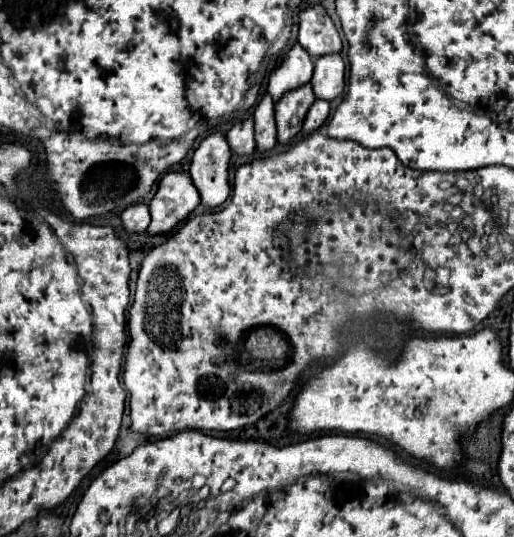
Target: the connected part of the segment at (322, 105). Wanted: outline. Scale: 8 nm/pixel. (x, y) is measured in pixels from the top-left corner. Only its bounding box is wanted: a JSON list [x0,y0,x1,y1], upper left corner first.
[302,100,330,134]

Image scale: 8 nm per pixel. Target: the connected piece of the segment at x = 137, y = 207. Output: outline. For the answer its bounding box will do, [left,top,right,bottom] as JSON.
[122,204,150,232]

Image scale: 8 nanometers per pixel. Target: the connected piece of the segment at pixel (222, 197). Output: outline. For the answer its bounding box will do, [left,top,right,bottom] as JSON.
[190,132,232,208]

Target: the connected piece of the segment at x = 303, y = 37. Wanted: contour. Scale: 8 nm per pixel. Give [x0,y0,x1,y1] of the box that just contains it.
[298,4,340,58]

